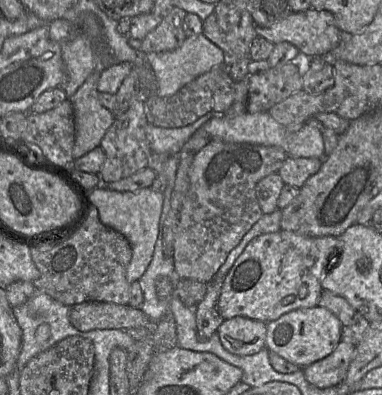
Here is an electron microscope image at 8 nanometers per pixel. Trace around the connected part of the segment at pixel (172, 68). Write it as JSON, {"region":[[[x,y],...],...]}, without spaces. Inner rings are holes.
{"region":[[[202,33],[187,37],[184,42],[174,50],[151,52],[144,54],[144,56],[146,63],[150,66],[156,79],[154,94],[159,97],[172,96],[180,88],[197,78],[199,75],[224,63],[223,51]]]}

